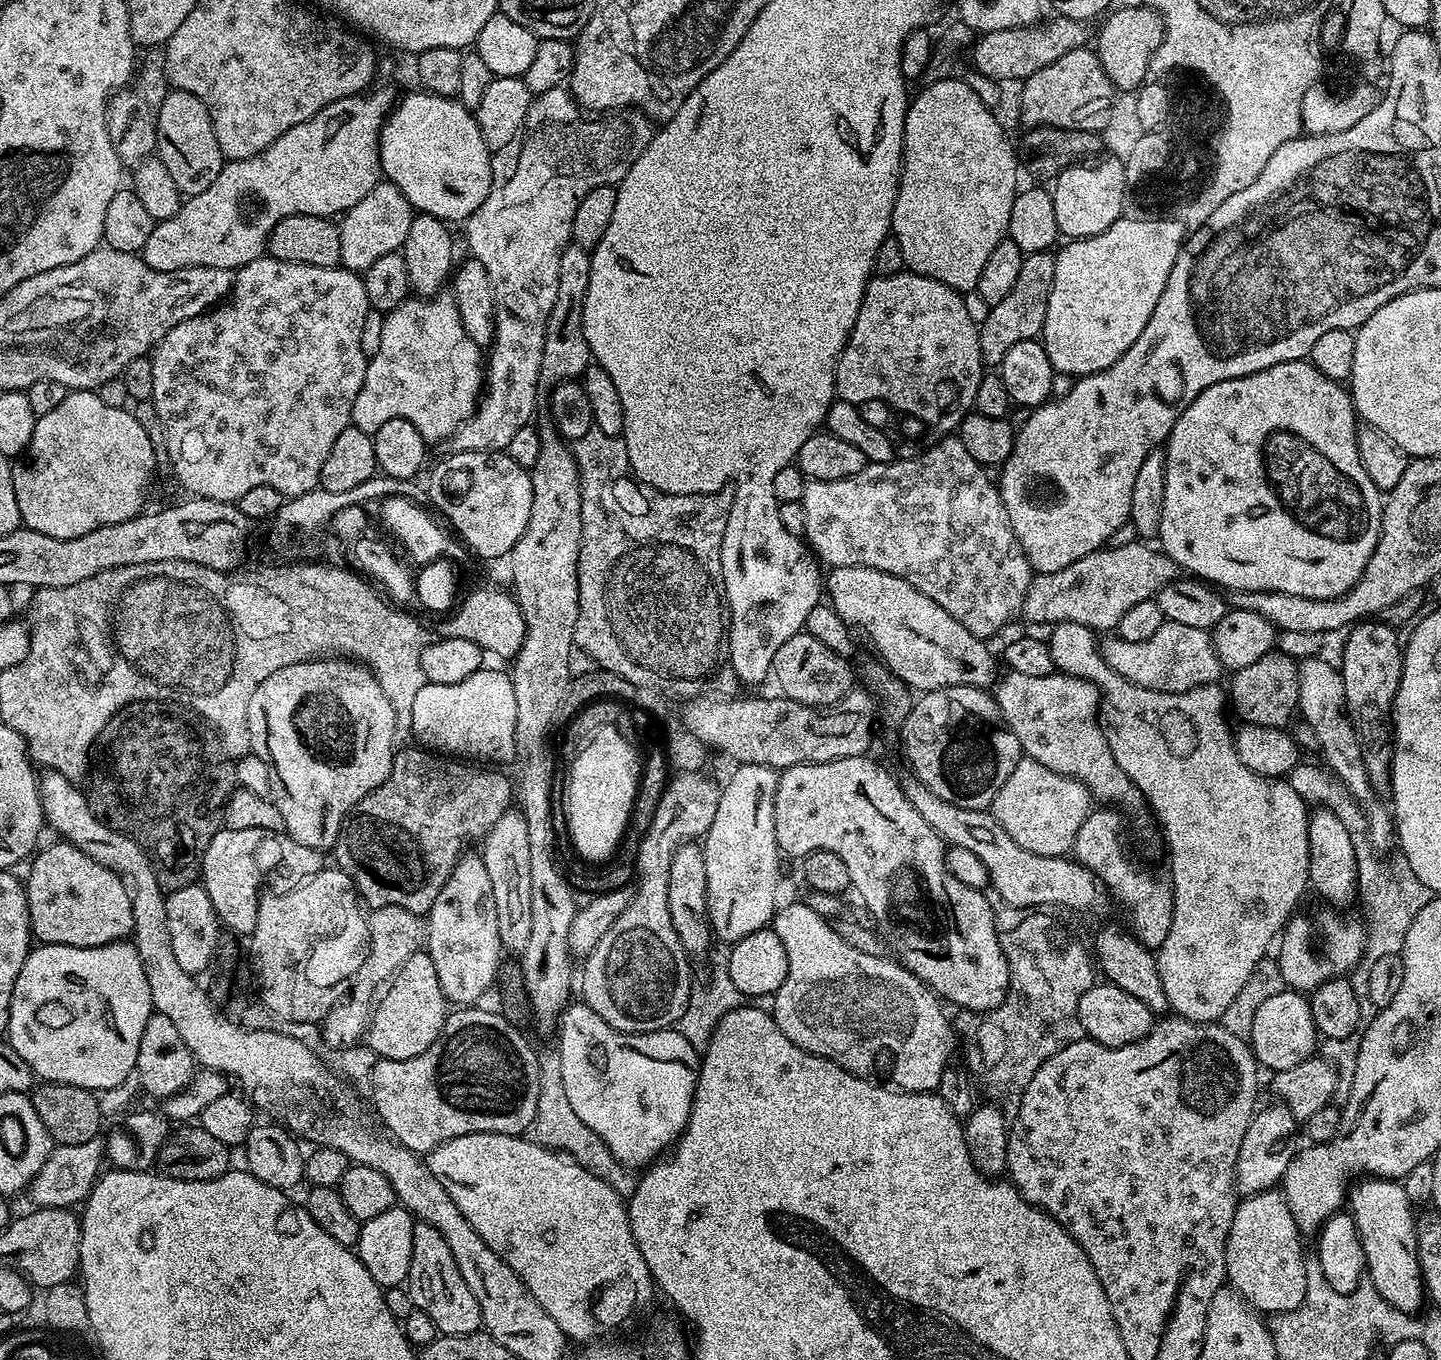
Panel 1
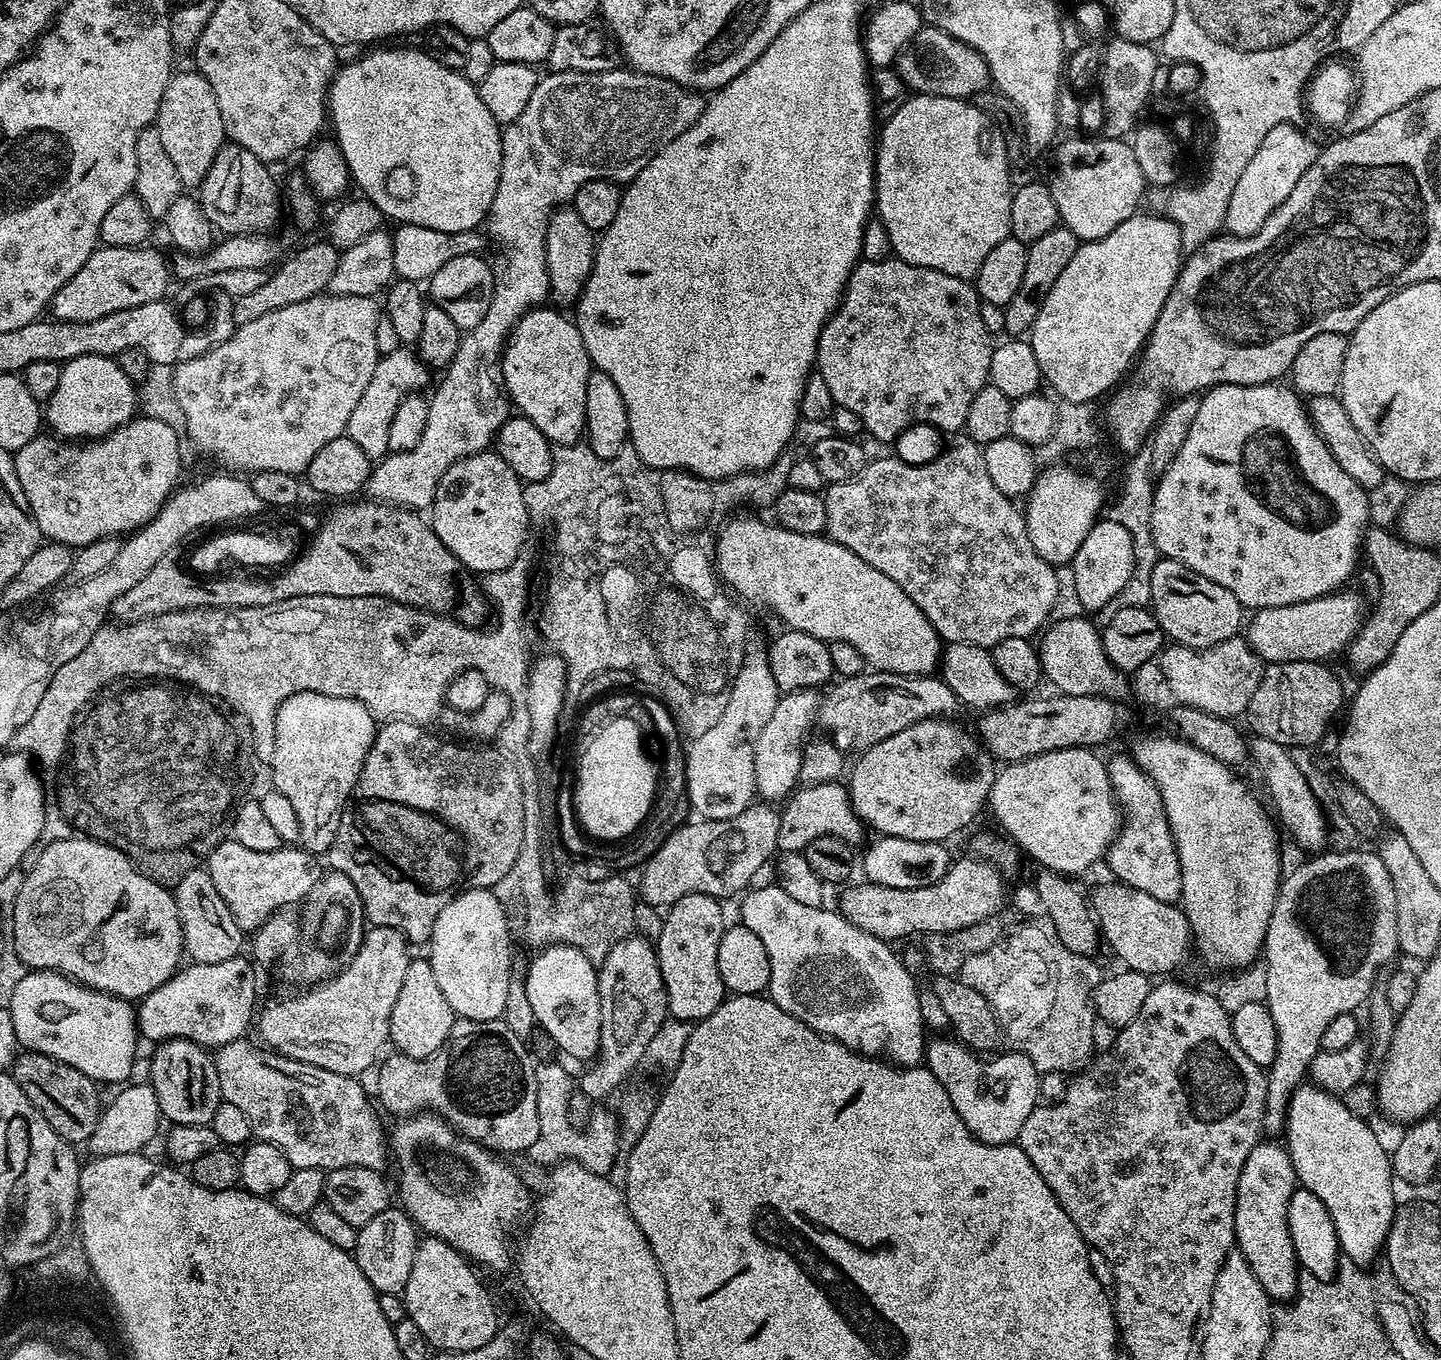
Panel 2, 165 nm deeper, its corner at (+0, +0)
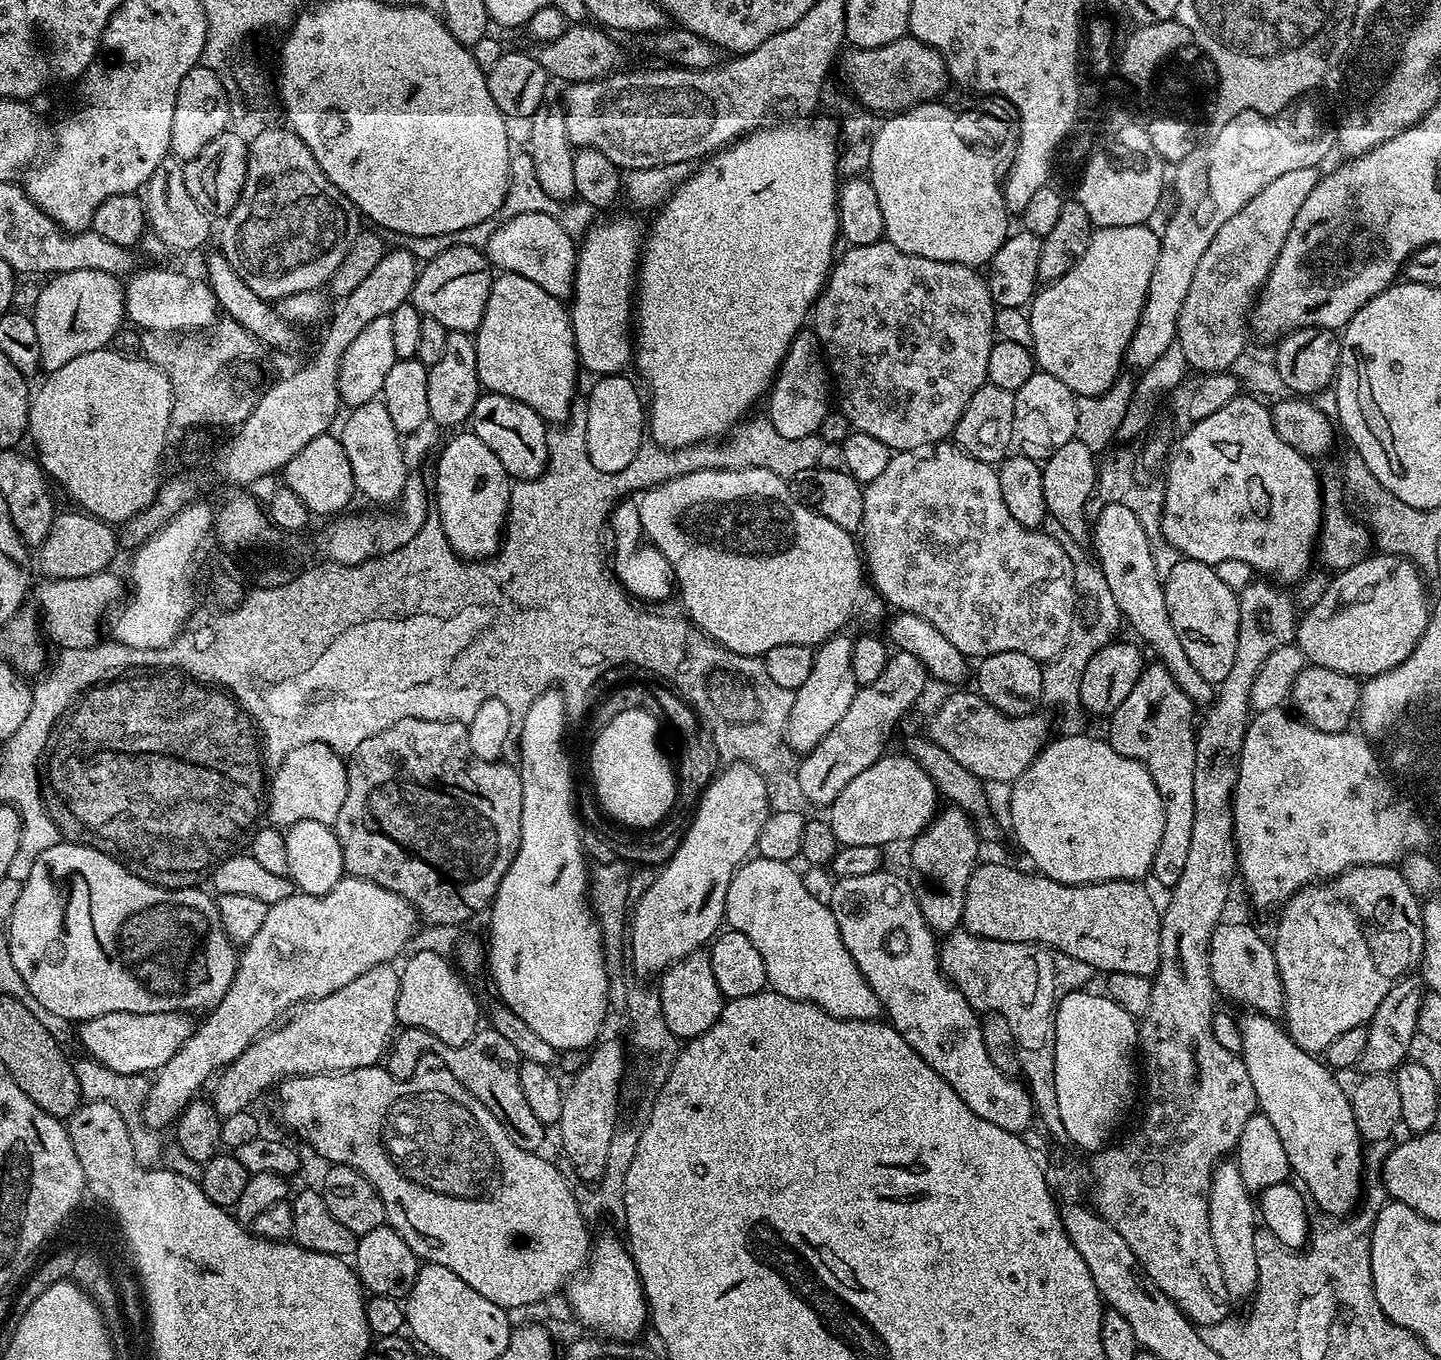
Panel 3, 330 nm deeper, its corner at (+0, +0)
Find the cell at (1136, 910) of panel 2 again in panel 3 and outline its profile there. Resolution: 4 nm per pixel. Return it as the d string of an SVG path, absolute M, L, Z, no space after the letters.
M1222 922L1212 932L1210 949L1210 967L1212 969L1212 984L1217 993L1236 1004L1245 1004L1245 1009L1262 1016L1279 1017L1284 1011L1284 987L1278 974L1276 959L1272 953L1272 944L1264 941L1248 924L1228 924Z

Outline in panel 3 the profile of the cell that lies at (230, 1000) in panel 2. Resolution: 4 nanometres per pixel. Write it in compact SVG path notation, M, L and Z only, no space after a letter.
M125 1011L102 1014L83 1021L77 1028L84 1052L122 1075L152 1074L160 1070L181 1049L194 1031L194 1022L187 1013L131 1014Z

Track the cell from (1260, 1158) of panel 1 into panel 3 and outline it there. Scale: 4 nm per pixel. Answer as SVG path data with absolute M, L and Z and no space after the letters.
M1387 864L1347 868L1338 876L1299 888L1289 900L1283 901L1272 953L1284 987L1282 1024L1298 1047L1322 1054L1338 1034L1367 1025L1374 1010L1378 1010L1378 1002L1386 998L1396 981L1407 977L1411 973L1408 971L1419 965L1424 954L1421 907L1421 897L1406 884L1399 867Z

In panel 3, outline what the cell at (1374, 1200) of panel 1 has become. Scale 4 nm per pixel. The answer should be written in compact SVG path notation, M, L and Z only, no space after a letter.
M1259 1014L1244 1015L1248 1016L1241 1015L1238 1020L1242 1034L1240 1047L1242 1059L1248 1068L1250 1082L1254 1086L1259 1111L1266 1118L1270 1118L1274 1130L1278 1130L1278 1138L1282 1138L1289 1169L1297 1176L1295 1179L1302 1185L1311 1203L1313 1205L1316 1203L1320 1207L1321 1213L1329 1216L1349 1215L1361 1199L1364 1171L1362 1137L1355 1124L1349 1093L1336 1081L1337 1073L1329 1068L1323 1059L1298 1047L1273 1017Z

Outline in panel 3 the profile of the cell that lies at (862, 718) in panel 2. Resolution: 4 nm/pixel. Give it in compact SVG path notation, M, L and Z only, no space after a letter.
M964 690L949 691L952 693L937 706L936 713L933 714L932 721L929 722L928 729L926 729L928 739L934 741L938 746L942 746L942 750L946 750L946 754L950 754L950 758L954 758L954 762L966 766L966 770L970 770L970 774L974 774L979 780L985 782L993 780L996 784L1011 785L1012 781L1018 779L1032 765L1036 760L1036 755L1048 743L1050 733L1048 733L1047 718L1040 710L1034 711L1028 716L1007 716L994 706L990 706L990 702L986 702L986 698L982 698L979 692L975 690L960 691Z

